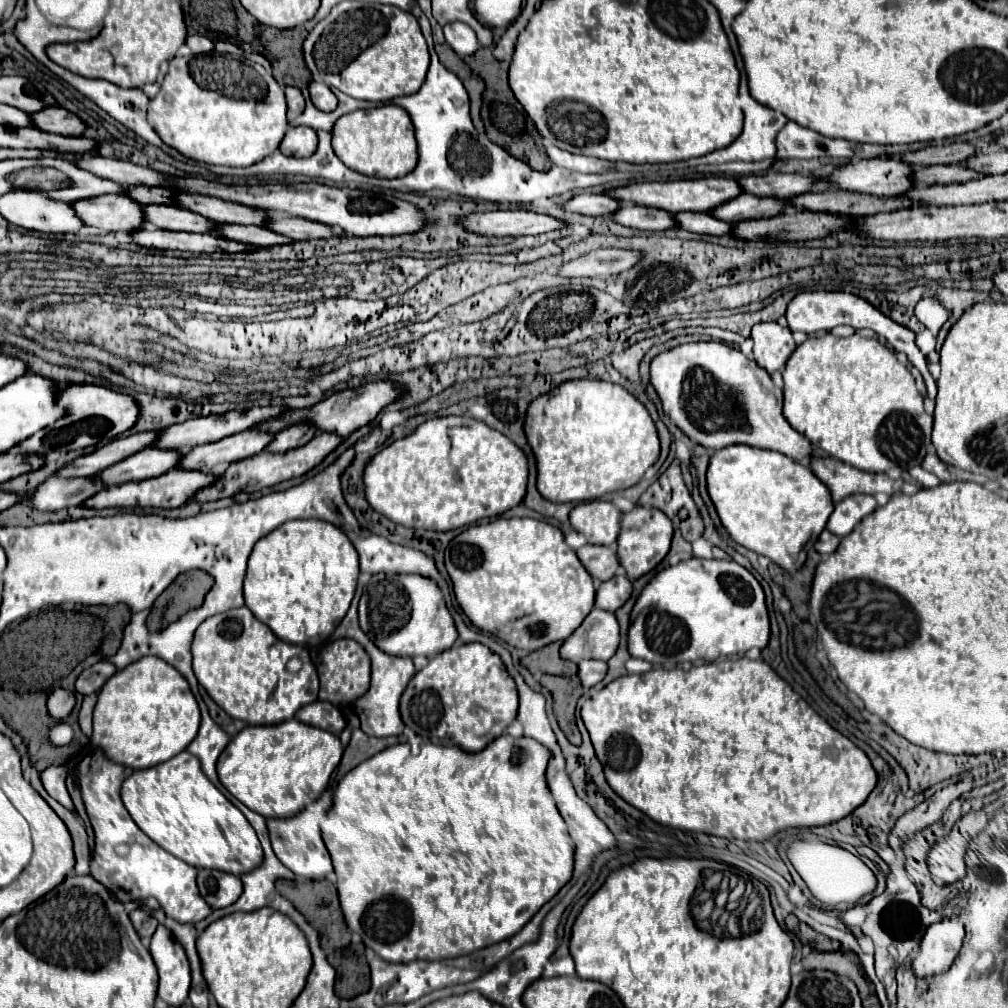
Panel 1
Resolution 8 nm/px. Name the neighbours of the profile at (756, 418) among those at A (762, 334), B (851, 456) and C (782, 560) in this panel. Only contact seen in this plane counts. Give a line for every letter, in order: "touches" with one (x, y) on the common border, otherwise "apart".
A: touches (759, 365)
B: touches (792, 425)
C: touches (763, 449)

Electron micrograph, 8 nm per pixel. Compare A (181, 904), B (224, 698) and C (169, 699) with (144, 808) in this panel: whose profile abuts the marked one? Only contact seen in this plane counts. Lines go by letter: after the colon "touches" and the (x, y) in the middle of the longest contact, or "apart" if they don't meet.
A: touches (143, 830)
B: apart
C: touches (161, 763)

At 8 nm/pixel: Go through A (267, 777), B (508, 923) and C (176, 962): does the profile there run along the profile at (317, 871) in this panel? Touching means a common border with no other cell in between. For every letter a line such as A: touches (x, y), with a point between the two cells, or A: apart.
A: touches (296, 813)
B: touches (330, 856)
C: apart

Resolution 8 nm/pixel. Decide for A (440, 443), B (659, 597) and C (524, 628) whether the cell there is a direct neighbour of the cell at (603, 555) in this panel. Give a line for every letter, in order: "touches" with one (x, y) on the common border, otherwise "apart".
A: apart
B: apart
C: touches (585, 568)

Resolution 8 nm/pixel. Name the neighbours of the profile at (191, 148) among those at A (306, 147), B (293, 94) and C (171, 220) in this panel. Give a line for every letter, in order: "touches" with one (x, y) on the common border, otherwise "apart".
A: touches (283, 137)
B: touches (285, 99)
C: apart

